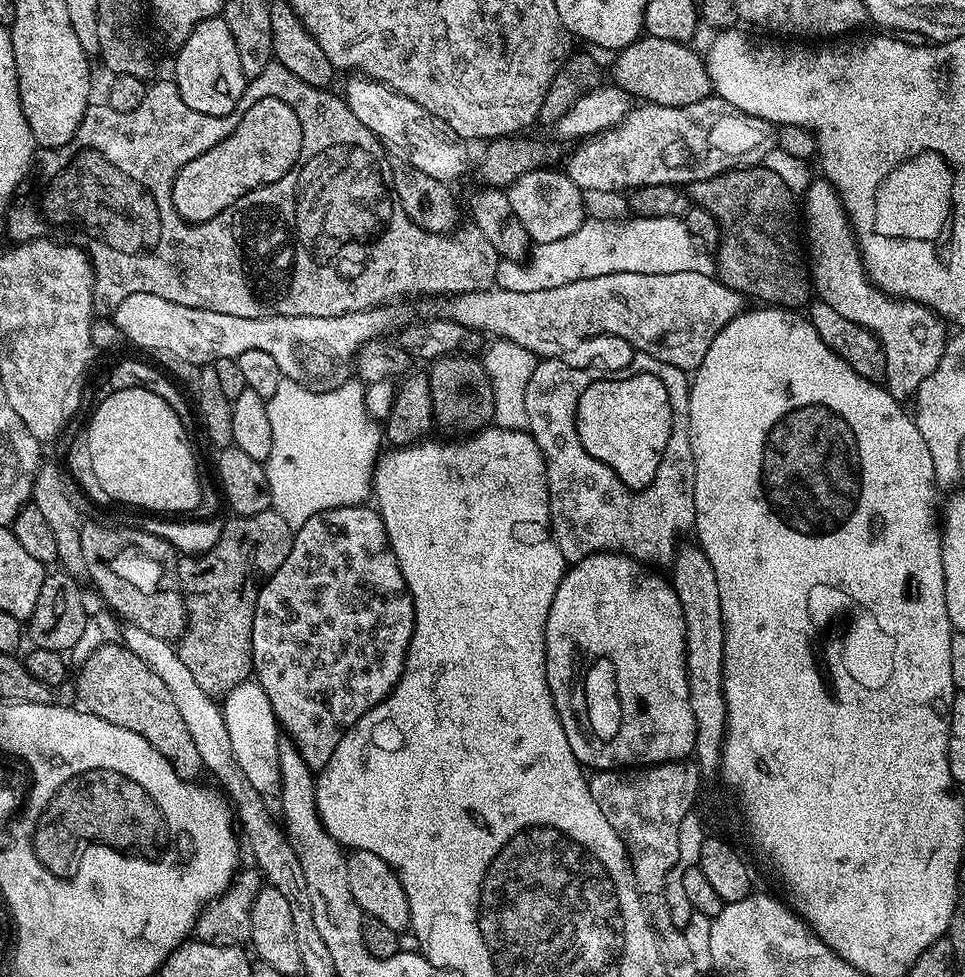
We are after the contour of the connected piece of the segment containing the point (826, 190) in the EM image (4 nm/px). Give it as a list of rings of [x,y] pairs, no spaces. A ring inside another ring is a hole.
[[[823,178],[813,179],[802,193],[802,224],[806,229],[806,255],[810,261],[810,275],[815,295],[826,306],[831,306],[842,318],[856,322],[875,334],[886,354],[886,374],[884,387],[896,400],[904,402],[911,399],[925,380],[939,366],[947,344],[948,328],[935,312],[913,300],[890,297],[881,291],[868,277],[860,256],[856,236],[852,232],[850,218],[845,214],[844,203],[834,186]]]

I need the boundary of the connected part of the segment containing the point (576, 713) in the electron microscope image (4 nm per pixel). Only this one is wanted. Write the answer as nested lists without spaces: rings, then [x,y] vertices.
[[[619,552],[590,554],[565,571],[562,582],[558,586],[558,594],[554,594],[550,614],[546,618],[544,645],[546,646],[546,678],[550,686],[550,694],[554,698],[554,706],[562,730],[566,730],[566,742],[570,742],[570,750],[574,750],[574,758],[588,770],[619,770],[633,766],[667,764],[670,760],[687,760],[696,750],[696,723],[694,710],[690,710],[690,686],[686,670],[686,622],[682,618],[682,606],[671,583],[665,577],[663,580],[662,577],[655,576],[647,570],[652,571],[641,561],[633,560],[632,557]]]

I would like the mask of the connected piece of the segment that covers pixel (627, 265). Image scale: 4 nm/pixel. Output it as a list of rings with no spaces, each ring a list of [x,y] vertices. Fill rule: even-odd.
[[[642,216],[631,218],[619,228],[608,220],[585,218],[582,226],[566,238],[550,245],[552,252],[551,286],[566,286],[566,282],[578,282],[578,278],[598,278],[602,274],[682,274],[697,272],[713,275],[714,260],[698,243],[697,237],[684,223],[683,219],[650,218]]]

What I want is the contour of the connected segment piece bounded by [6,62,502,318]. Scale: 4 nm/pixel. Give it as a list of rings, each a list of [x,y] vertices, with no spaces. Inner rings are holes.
[[[275,62],[266,66],[258,78],[247,81],[244,85],[244,93],[239,99],[238,106],[225,116],[211,116],[210,114],[198,114],[198,110],[190,110],[186,102],[182,102],[182,94],[178,86],[171,79],[160,80],[149,87],[146,98],[142,98],[142,106],[138,110],[130,110],[130,114],[122,114],[122,110],[114,110],[107,102],[89,103],[86,114],[70,142],[66,142],[61,148],[46,148],[39,153],[38,168],[40,164],[40,189],[36,192],[36,205],[24,204],[21,208],[9,207],[6,213],[8,219],[8,236],[16,244],[25,244],[27,240],[37,239],[36,216],[48,228],[56,232],[69,232],[71,239],[77,245],[83,247],[88,253],[88,259],[92,261],[92,306],[97,313],[112,314],[116,308],[130,294],[158,294],[158,298],[166,298],[166,302],[178,302],[178,306],[194,306],[202,310],[214,310],[218,314],[234,314],[234,318],[262,318],[263,316],[317,316],[318,318],[330,318],[341,316],[347,312],[361,312],[364,308],[374,308],[387,305],[388,300],[396,300],[399,296],[465,296],[468,292],[485,292],[496,284],[496,271],[500,265],[501,257],[482,238],[482,234],[475,226],[461,227],[460,236],[457,234],[430,234],[414,222],[398,206],[394,206],[392,195],[392,178],[389,169],[384,169],[384,160],[374,153],[368,152],[360,156],[360,136],[362,129],[358,118],[350,111],[350,106],[344,101],[343,95],[332,93],[328,88],[315,88],[295,74],[290,74],[286,66]],[[262,98],[278,98],[286,102],[298,114],[298,122],[302,122],[302,134],[304,135],[304,149],[300,151],[300,157],[295,169],[282,177],[278,182],[267,184],[247,192],[238,202],[228,207],[228,211],[220,216],[208,220],[204,224],[187,224],[173,206],[173,182],[176,172],[186,162],[192,161],[200,153],[208,148],[213,148],[218,141],[226,139],[237,128],[238,123],[246,112]]]

